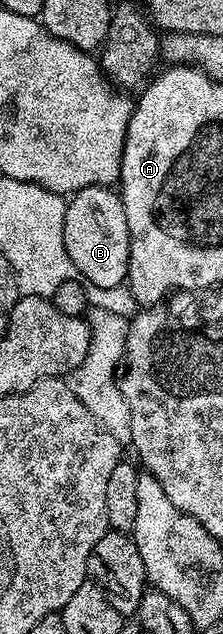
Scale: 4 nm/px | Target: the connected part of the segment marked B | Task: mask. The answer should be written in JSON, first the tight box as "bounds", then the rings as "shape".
{"bounds":[64,186,130,288],"shape":[[[89,186],[77,190],[72,195],[67,201],[64,216],[64,248],[68,248],[68,260],[76,264],[79,275],[90,286],[116,288],[125,283],[130,237],[128,216],[124,216],[122,195],[117,189],[108,186]]]}

